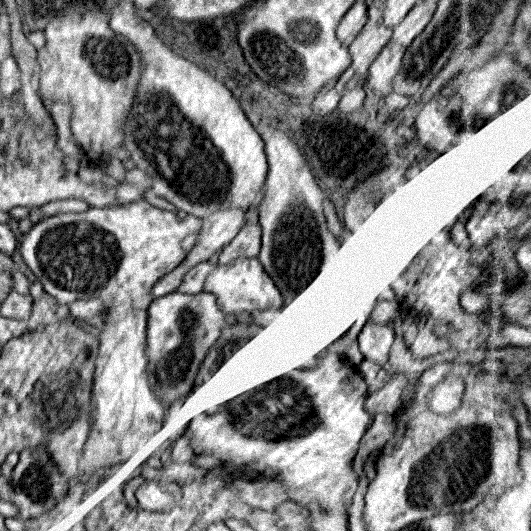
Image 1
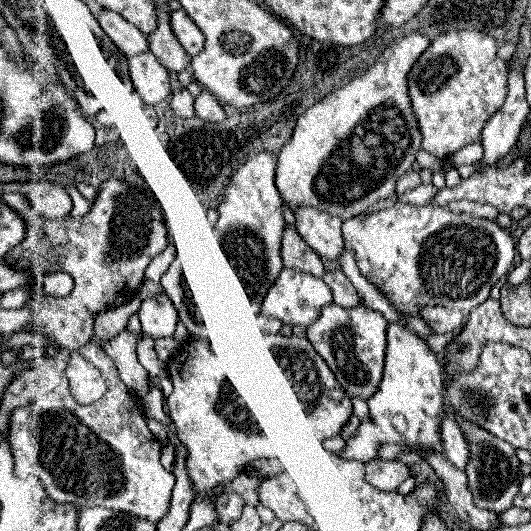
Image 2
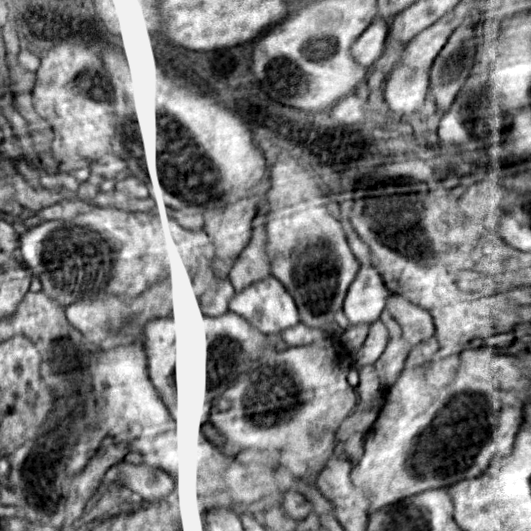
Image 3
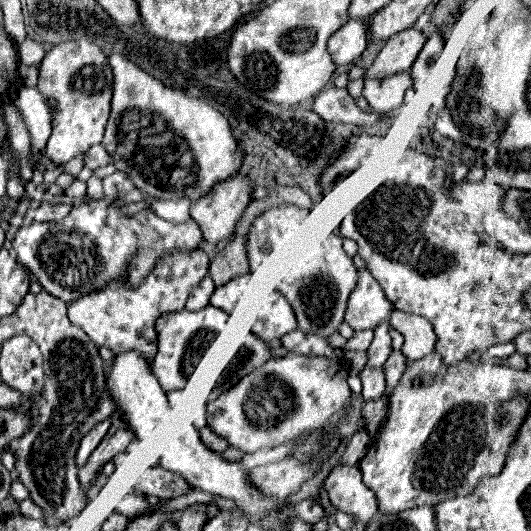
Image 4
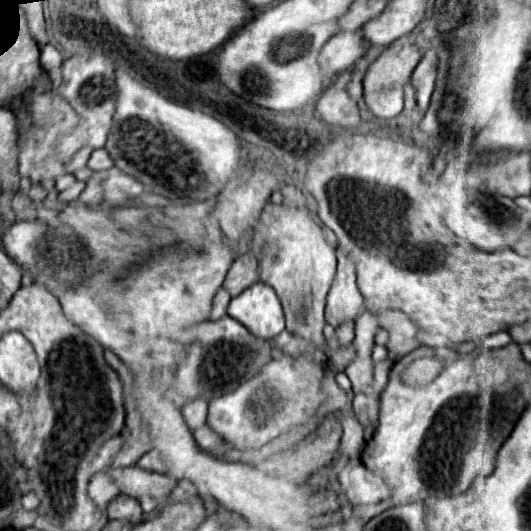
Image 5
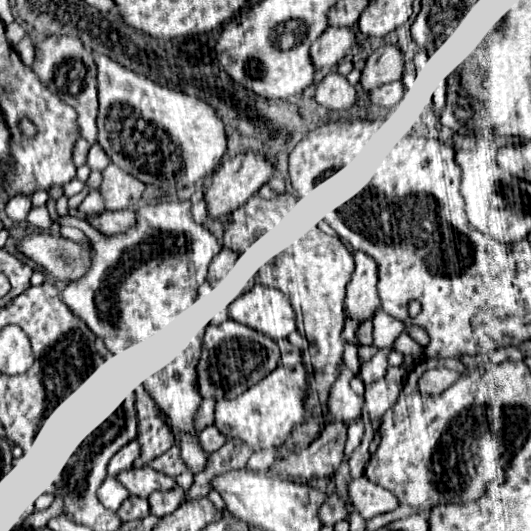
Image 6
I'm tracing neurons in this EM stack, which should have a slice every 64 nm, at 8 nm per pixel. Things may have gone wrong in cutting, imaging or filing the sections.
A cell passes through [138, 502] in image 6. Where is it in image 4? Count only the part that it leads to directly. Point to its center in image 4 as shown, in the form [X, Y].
[131, 507]

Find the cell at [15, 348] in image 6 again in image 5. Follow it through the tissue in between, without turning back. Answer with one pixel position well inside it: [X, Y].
[15, 361]

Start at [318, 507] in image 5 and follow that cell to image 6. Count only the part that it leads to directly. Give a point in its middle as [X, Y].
[334, 510]

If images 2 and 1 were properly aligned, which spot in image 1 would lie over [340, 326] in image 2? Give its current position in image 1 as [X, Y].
[197, 312]

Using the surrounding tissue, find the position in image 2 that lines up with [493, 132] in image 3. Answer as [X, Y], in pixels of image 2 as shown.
[39, 134]

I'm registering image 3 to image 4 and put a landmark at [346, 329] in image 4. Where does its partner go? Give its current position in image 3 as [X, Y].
[345, 320]

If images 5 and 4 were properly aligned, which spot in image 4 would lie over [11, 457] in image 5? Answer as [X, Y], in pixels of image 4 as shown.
[7, 445]

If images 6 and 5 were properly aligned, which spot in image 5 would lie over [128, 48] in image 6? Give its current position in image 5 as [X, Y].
[141, 70]

